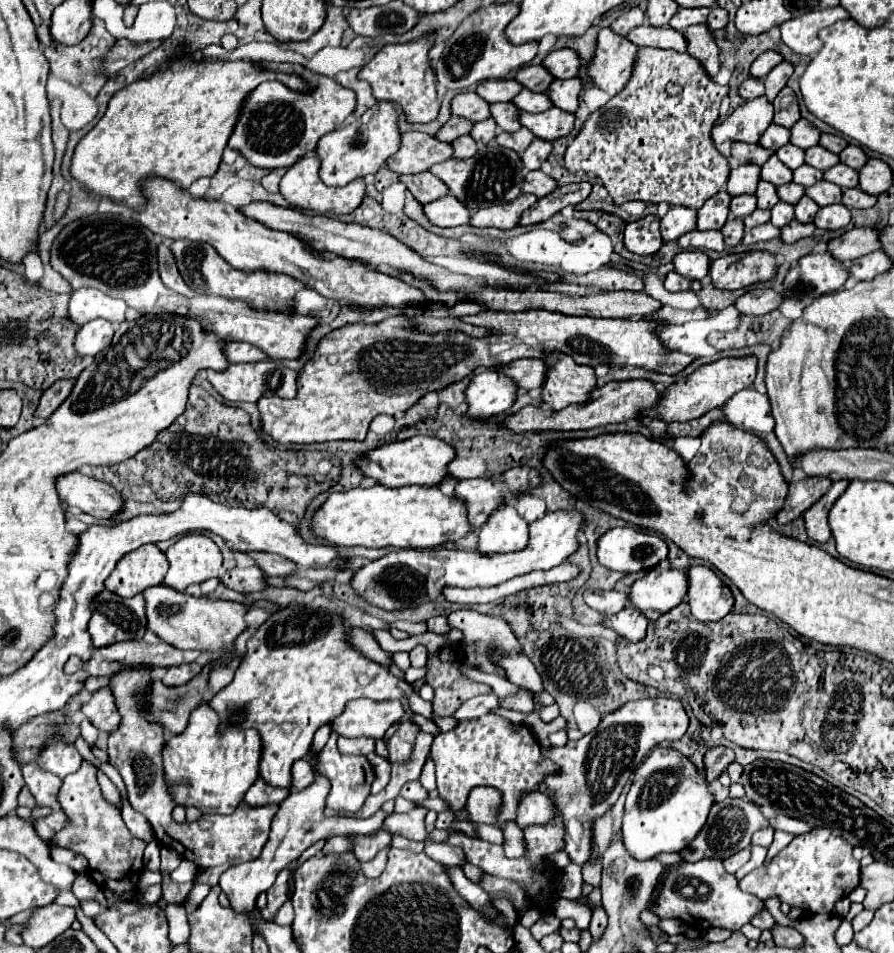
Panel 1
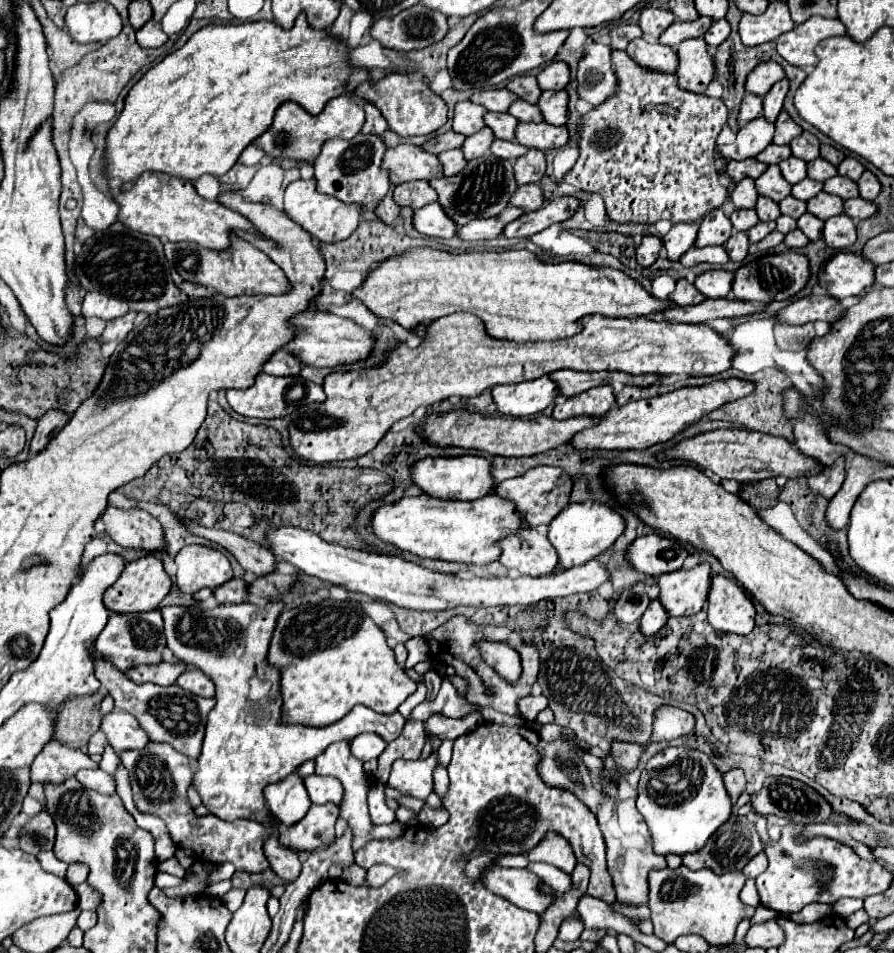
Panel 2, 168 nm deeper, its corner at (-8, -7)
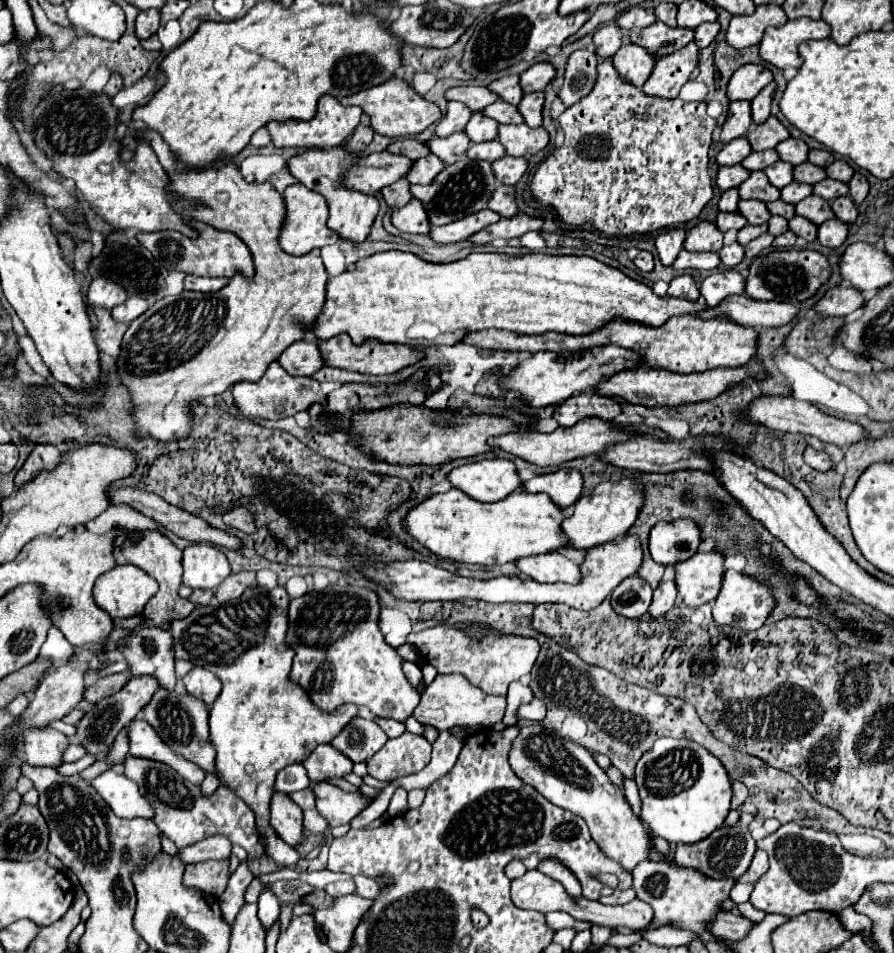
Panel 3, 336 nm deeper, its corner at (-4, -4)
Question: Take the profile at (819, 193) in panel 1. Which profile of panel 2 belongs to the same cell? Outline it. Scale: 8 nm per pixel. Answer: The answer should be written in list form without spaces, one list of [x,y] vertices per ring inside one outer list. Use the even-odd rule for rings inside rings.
[[[820,192],[808,200],[808,212],[818,216],[820,220],[828,220],[832,216],[842,214],[842,198],[832,196],[828,192]]]

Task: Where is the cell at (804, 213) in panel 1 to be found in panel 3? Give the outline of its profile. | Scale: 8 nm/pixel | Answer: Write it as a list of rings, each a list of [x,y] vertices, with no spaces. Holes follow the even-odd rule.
[[[796,215],[794,219],[790,219],[790,231],[794,231],[798,237],[804,237],[806,241],[814,241],[818,227],[812,221]]]

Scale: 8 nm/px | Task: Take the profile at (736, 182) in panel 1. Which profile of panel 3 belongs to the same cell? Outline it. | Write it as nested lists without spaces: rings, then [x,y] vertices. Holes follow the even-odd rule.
[[[728,189],[728,191],[722,193],[722,197],[718,201],[718,209],[726,211],[726,213],[734,213],[736,207],[738,207],[738,201],[740,201],[738,189]]]

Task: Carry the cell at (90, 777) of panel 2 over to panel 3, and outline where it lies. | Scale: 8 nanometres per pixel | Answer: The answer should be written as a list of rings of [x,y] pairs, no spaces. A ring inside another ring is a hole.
[[[108,769],[92,781],[92,787],[100,793],[100,797],[110,805],[110,809],[118,817],[154,819],[152,805],[148,805],[148,799],[142,797],[138,785],[126,775]]]

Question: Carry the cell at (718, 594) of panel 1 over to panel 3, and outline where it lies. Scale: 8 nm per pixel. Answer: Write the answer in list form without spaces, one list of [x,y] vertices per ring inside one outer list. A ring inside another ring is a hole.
[[[730,569],[724,575],[724,583],[722,583],[722,589],[716,597],[712,615],[718,625],[728,625],[728,627],[742,629],[742,631],[754,631],[764,625],[764,621],[770,615],[770,611],[774,609],[774,605],[776,605],[774,591],[768,585],[764,585],[762,581],[758,581],[750,575],[744,575],[744,573]]]

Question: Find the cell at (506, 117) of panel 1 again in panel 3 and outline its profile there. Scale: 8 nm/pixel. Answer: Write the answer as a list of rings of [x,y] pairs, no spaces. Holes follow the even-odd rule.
[[[474,113],[464,129],[468,135],[470,143],[482,143],[482,141],[492,141],[498,135],[498,123],[492,121],[490,117],[484,117],[480,113]]]

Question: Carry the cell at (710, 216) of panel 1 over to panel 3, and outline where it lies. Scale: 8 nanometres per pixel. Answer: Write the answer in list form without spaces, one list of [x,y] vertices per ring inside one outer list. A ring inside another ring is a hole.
[[[702,221],[694,229],[688,231],[684,241],[686,251],[720,251],[722,249],[722,233],[714,223]]]

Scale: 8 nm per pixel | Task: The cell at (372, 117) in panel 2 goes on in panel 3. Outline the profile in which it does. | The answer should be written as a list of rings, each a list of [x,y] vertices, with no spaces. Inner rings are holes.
[[[358,125],[358,127],[356,127],[356,131],[354,131],[354,135],[350,137],[350,141],[346,143],[346,149],[354,151],[354,153],[364,151],[364,149],[368,147],[368,143],[372,141],[372,135],[374,135],[374,131],[372,131],[370,127]]]

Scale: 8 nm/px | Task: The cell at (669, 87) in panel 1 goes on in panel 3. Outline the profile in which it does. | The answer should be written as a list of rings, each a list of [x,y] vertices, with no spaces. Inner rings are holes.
[[[610,59],[598,65],[594,89],[568,107],[558,117],[558,125],[564,131],[564,145],[538,165],[530,193],[540,205],[552,207],[558,221],[574,229],[590,225],[608,237],[646,235],[696,219],[714,195],[708,175],[708,149],[716,119],[706,115],[706,103],[648,97],[642,89],[622,81]]]

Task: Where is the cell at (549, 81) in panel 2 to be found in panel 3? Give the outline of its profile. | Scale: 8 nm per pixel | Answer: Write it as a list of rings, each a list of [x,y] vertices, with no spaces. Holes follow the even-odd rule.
[[[536,63],[528,71],[520,73],[520,87],[524,93],[544,91],[544,87],[554,79],[556,71],[550,63]]]

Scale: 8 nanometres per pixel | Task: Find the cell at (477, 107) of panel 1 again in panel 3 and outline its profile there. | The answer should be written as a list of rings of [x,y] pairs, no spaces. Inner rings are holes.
[[[450,101],[446,107],[446,115],[440,119],[440,123],[436,125],[436,135],[438,137],[448,137],[456,131],[462,131],[464,125],[468,123],[472,111],[458,101]]]

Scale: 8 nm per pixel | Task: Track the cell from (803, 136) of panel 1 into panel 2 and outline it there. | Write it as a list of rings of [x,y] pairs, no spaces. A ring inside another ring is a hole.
[[[802,132],[800,136],[796,136],[790,142],[790,148],[792,148],[792,156],[802,158],[804,162],[810,162],[810,160],[814,160],[814,158],[820,156],[820,142],[810,132]]]

